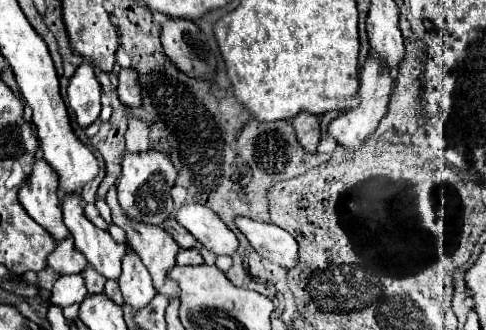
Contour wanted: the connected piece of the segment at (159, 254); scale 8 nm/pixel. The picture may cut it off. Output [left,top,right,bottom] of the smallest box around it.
[105,187,179,299]

